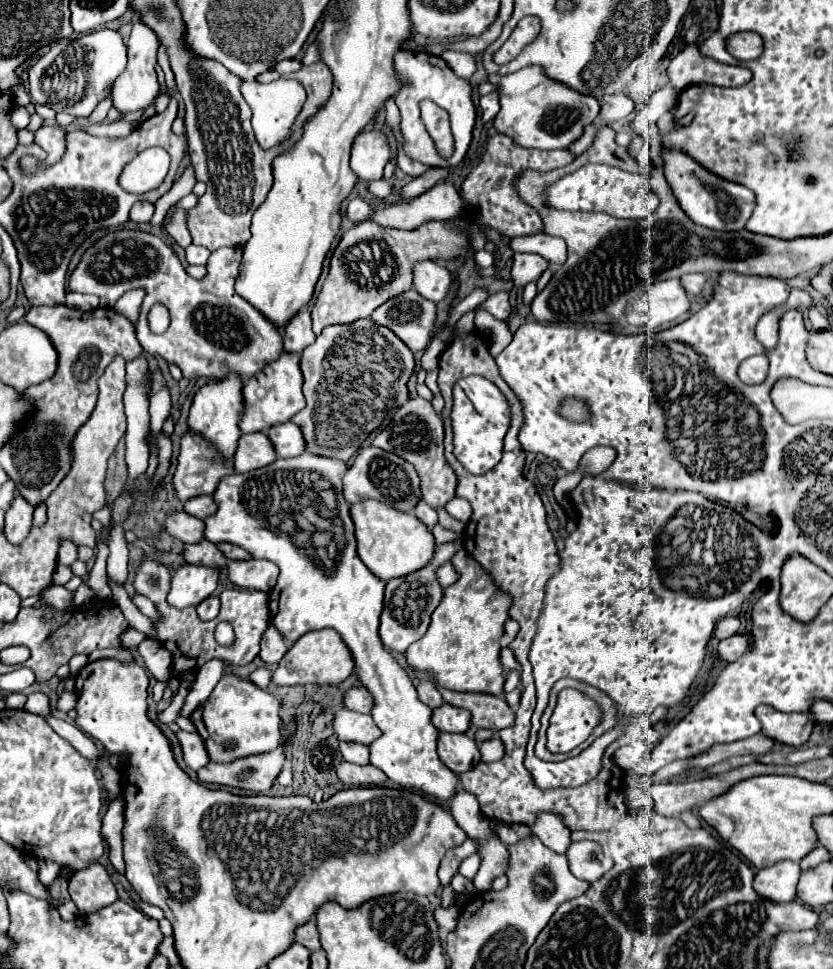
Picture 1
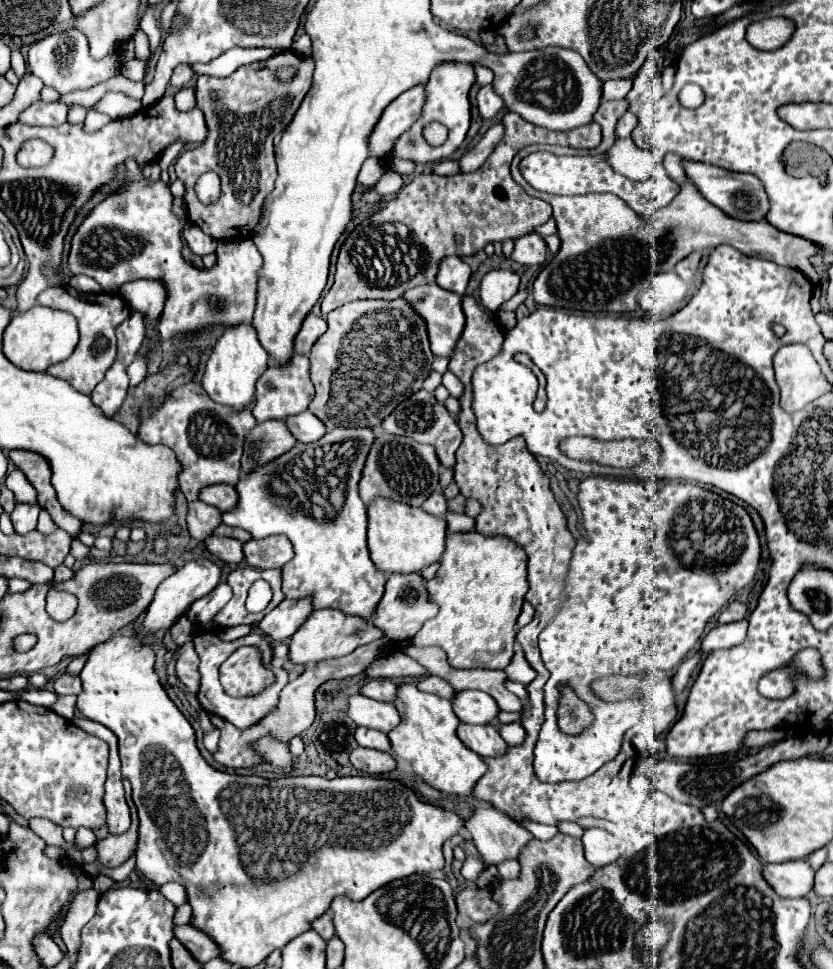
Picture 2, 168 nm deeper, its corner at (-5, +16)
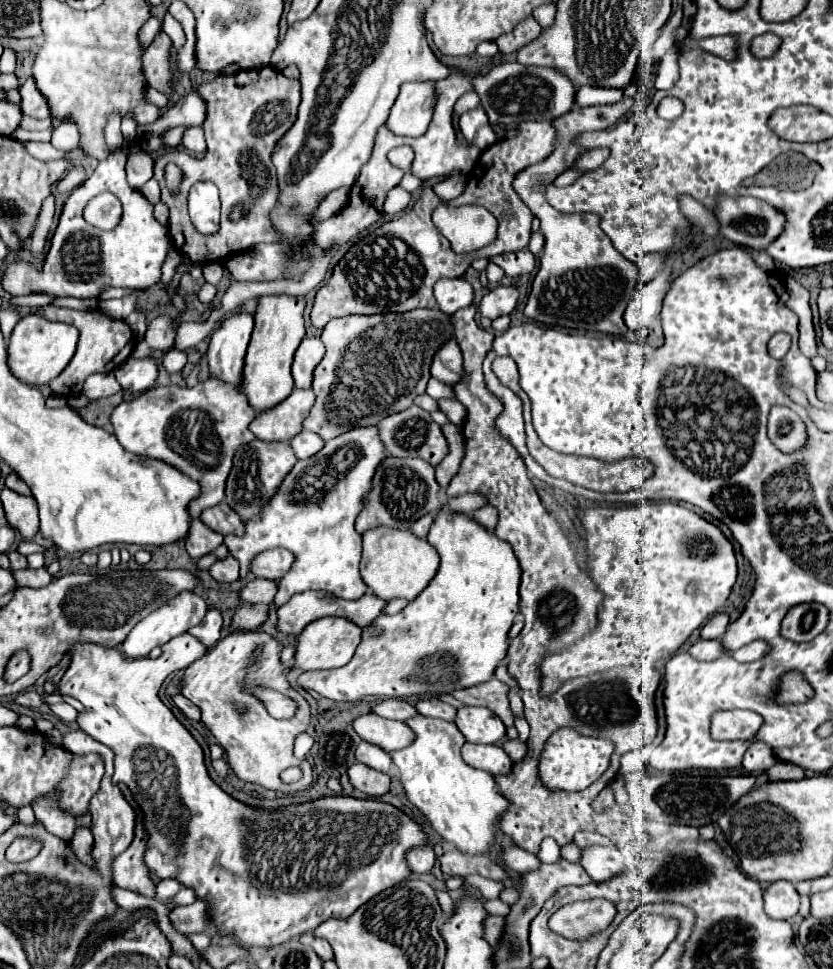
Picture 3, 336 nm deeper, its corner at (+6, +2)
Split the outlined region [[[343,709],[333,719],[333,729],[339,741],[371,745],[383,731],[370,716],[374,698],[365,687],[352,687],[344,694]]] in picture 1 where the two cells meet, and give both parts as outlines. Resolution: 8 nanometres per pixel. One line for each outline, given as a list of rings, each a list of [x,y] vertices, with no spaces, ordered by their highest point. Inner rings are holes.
[[[352,687],[344,695],[344,708],[358,713],[370,714],[374,706],[374,698],[367,688]]]
[[[344,707],[335,714],[333,729],[339,741],[366,745],[371,745],[383,735],[370,714],[354,712]]]

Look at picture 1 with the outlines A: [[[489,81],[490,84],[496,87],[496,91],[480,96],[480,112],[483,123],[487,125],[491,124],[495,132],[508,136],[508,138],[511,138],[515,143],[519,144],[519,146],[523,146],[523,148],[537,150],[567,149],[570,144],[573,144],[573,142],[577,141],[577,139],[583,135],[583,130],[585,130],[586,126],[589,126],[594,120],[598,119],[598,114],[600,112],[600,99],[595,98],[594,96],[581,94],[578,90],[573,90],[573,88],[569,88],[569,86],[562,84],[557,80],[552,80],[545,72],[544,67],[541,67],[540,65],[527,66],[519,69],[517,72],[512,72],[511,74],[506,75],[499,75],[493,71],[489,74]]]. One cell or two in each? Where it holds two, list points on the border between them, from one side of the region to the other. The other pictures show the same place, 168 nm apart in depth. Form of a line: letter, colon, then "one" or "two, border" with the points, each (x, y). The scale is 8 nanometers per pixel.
A: two, border (496, 90), (499, 110), (490, 121), (491, 123)

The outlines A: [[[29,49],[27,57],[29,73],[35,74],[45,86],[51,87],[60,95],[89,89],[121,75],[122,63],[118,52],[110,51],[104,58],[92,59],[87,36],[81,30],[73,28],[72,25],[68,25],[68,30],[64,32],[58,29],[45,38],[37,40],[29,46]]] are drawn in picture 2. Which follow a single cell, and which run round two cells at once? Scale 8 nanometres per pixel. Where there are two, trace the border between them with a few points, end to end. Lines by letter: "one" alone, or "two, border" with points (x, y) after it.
A: one

